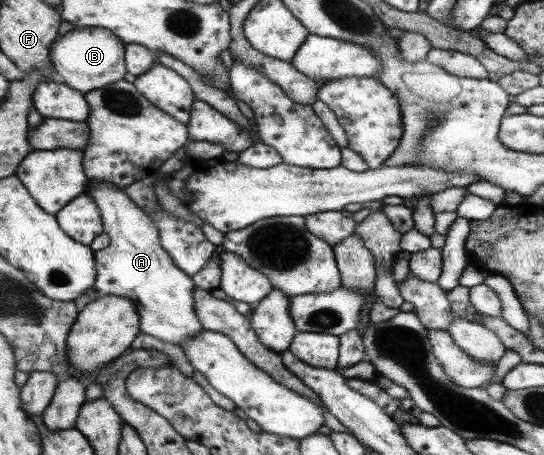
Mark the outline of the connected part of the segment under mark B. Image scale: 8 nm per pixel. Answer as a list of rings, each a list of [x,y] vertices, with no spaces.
[[[75,27],[59,35],[52,43],[49,54],[54,77],[83,95],[123,80],[127,72],[124,56],[125,43],[102,27]]]

